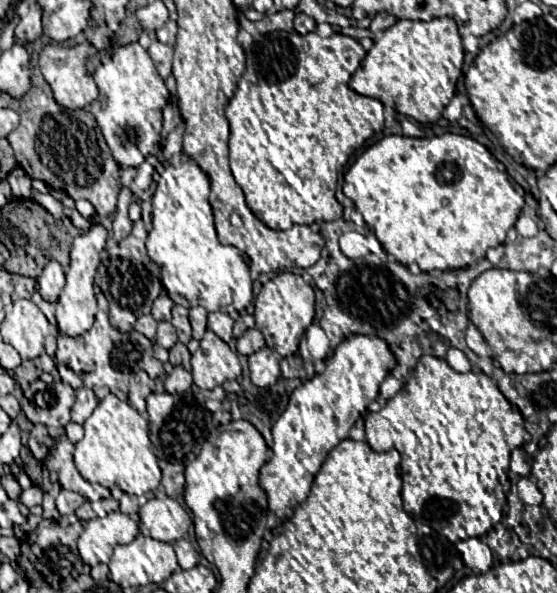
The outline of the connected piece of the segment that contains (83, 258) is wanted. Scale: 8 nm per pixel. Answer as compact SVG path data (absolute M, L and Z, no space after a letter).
M92 223L92 227L86 233L78 235L74 239L74 245L70 251L70 269L65 275L66 285L56 303L56 321L58 321L58 329L64 335L74 337L92 327L92 321L94 321L94 315L98 309L96 297L94 297L94 275L100 265L100 253L106 247L106 237L108 237L106 229L100 223Z

